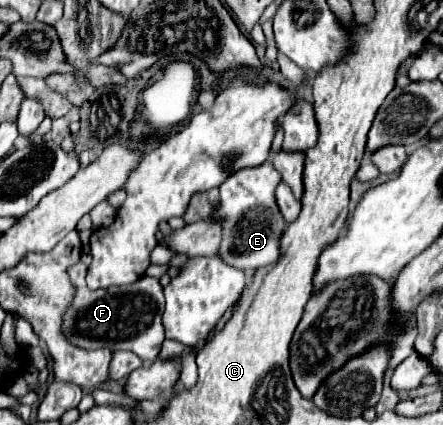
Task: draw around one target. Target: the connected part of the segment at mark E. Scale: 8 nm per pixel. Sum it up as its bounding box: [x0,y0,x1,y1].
[211,163,287,273]

